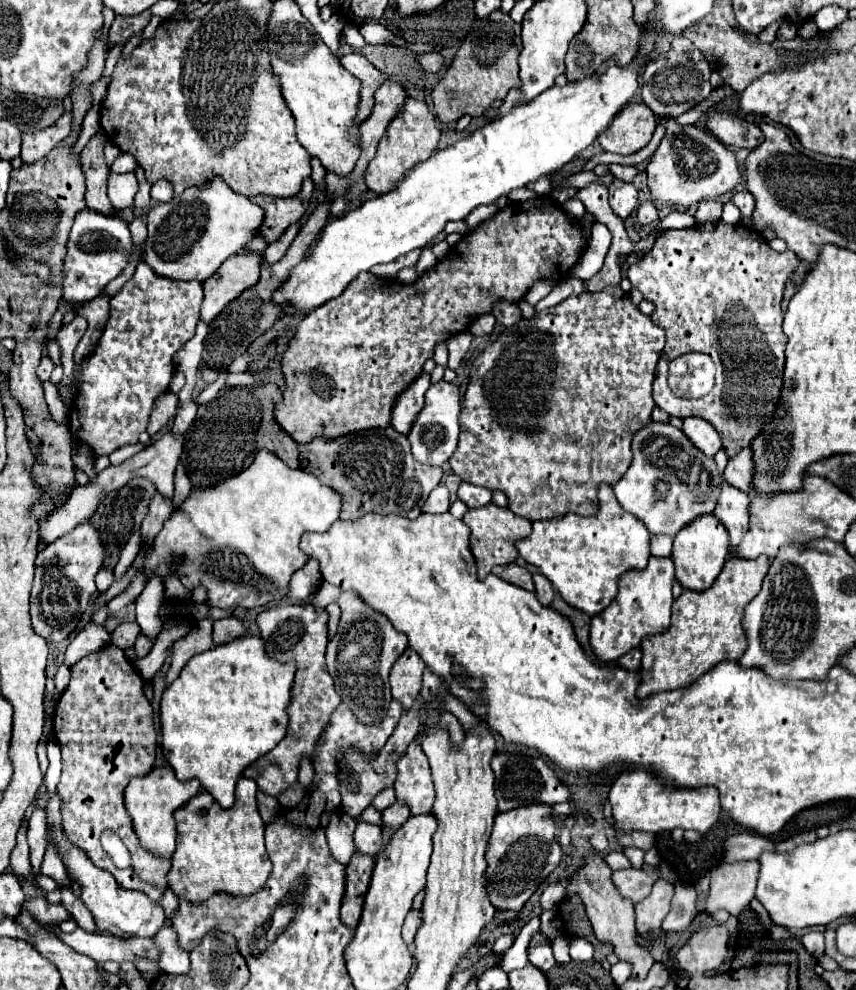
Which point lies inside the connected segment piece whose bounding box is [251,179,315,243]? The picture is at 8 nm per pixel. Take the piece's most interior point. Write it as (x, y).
(279, 213)

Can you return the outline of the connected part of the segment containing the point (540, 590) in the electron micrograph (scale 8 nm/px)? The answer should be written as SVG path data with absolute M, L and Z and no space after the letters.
M535 573L533 579L535 579L535 595L537 595L537 599L543 605L551 605L553 597L555 597L555 591L553 591L551 581L547 581L547 577L543 577L541 573Z

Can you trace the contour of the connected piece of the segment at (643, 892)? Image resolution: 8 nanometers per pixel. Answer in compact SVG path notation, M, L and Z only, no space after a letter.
M633 867L613 871L613 883L617 885L619 893L633 903L643 901L649 895L657 877L659 877L659 867L653 867L653 871L649 873L643 869L633 869Z

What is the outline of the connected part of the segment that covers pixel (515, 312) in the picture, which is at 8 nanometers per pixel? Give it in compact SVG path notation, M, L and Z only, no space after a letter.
M499 301L499 305L495 305L495 309L491 309L491 313L499 319L499 323L503 323L505 327L515 325L521 319L521 311L517 305L507 305L507 301Z

